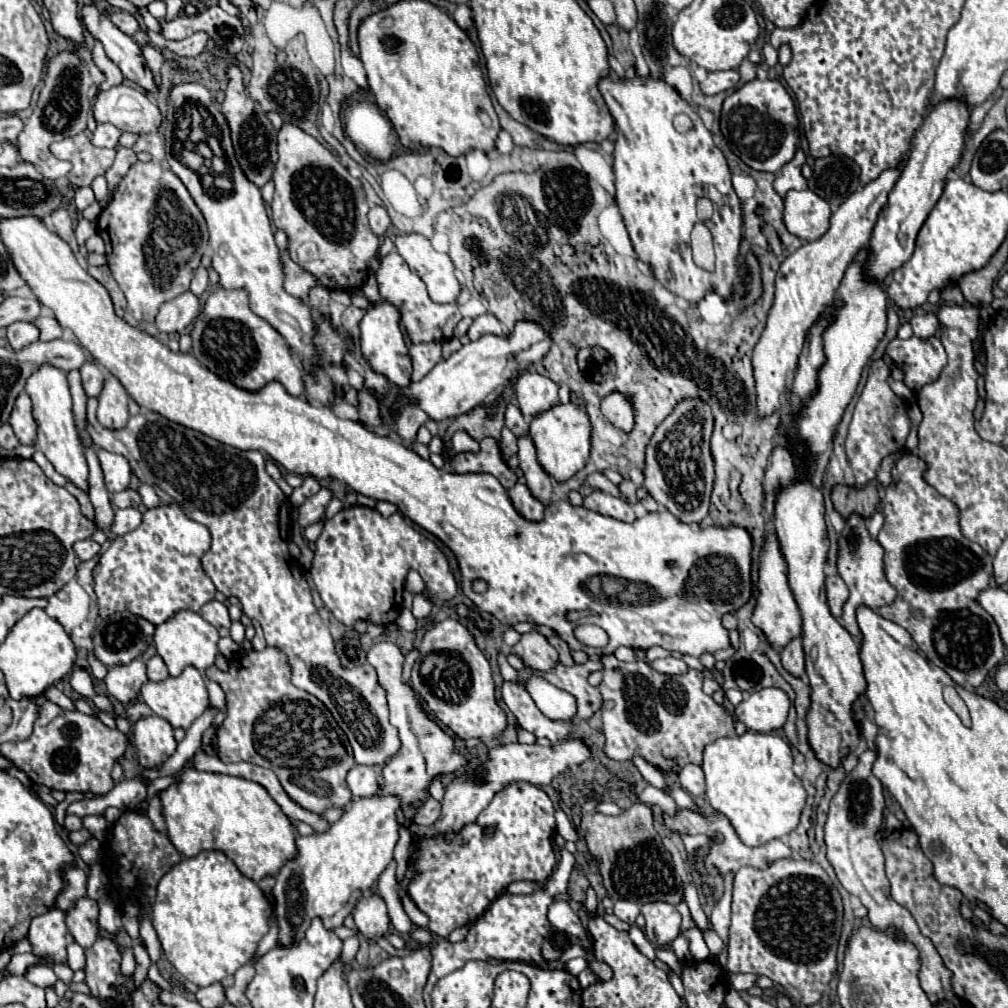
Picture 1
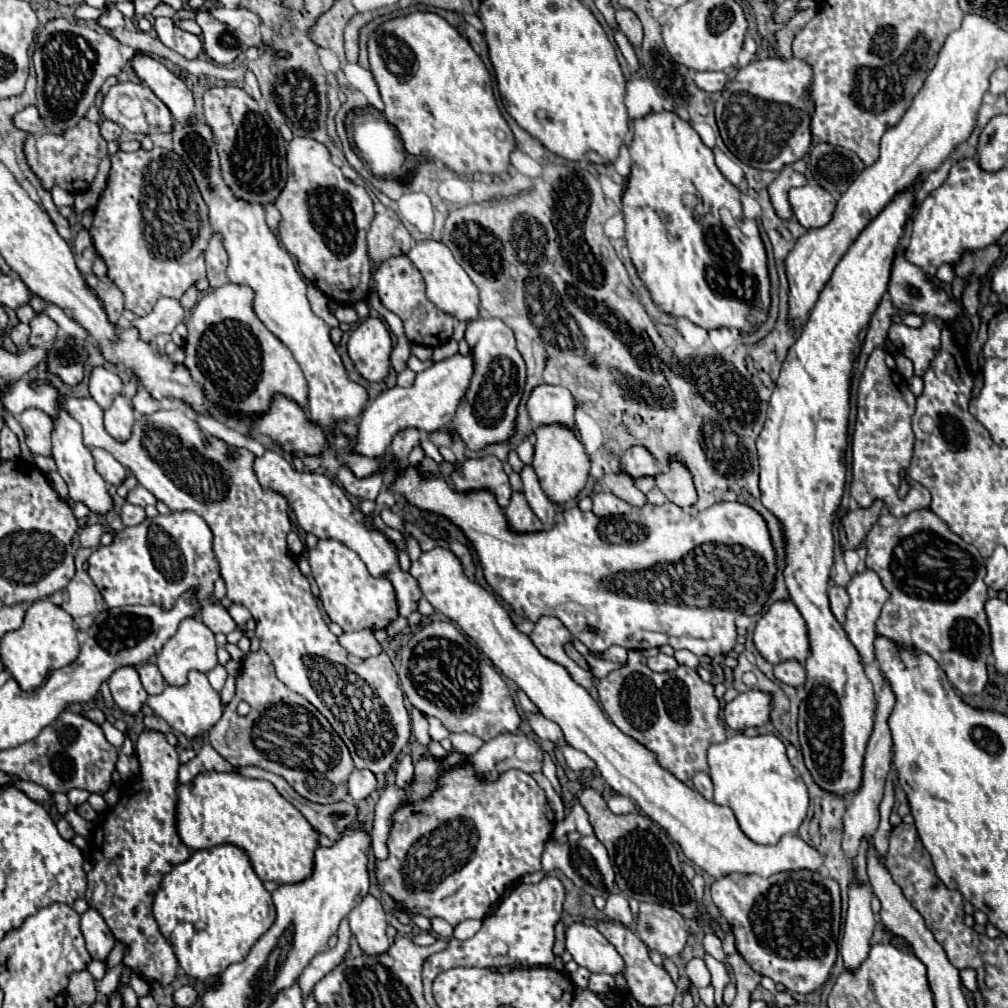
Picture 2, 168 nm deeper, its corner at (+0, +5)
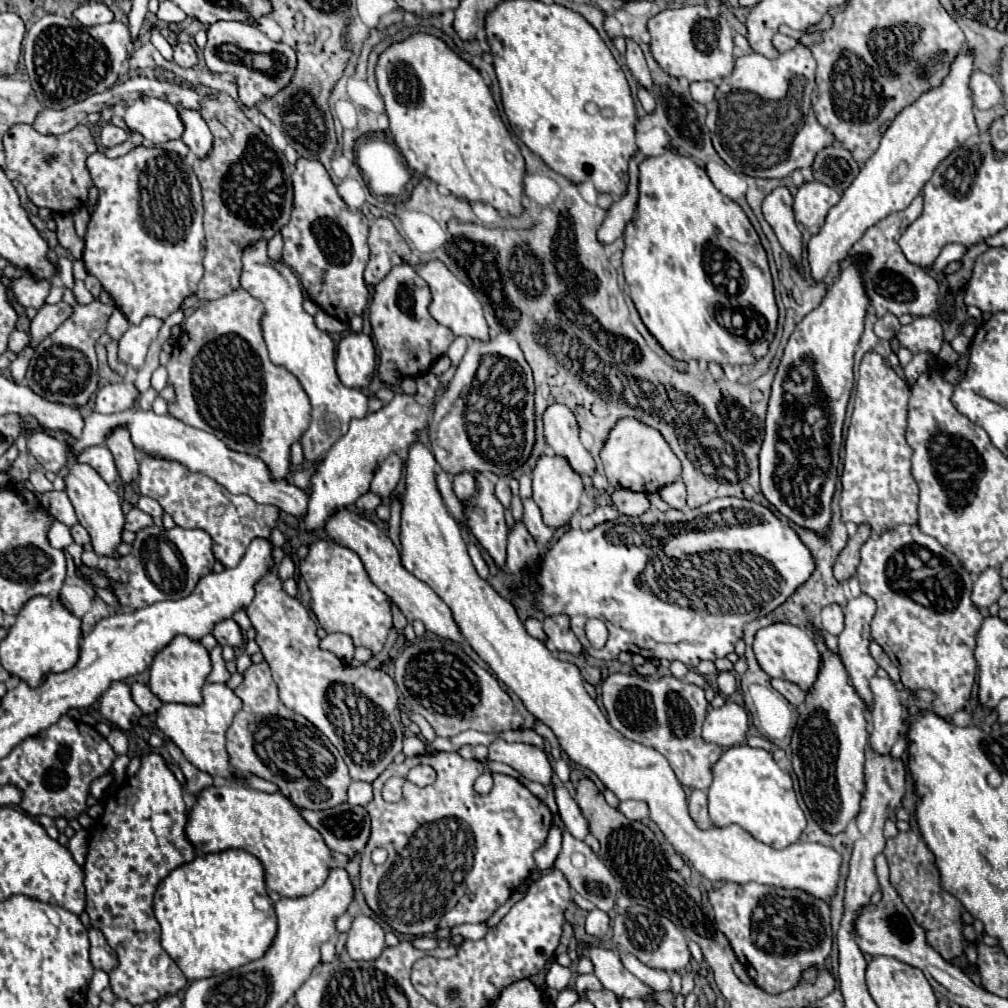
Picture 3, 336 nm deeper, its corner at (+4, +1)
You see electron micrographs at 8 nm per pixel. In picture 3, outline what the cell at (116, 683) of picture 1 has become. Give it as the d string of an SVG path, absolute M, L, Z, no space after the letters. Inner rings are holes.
M114 682L100 698L100 714L122 732L132 730L138 720L140 712L138 706L130 700L130 688L124 682Z

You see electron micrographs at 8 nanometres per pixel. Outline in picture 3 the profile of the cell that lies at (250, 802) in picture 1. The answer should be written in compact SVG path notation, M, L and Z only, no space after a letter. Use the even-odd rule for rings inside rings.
M238 782L222 788L210 786L198 794L186 824L186 836L200 854L222 852L224 848L240 848L254 854L264 864L266 886L284 898L312 894L324 884L332 868L332 852L322 834L300 816L286 796L280 792L266 794Z

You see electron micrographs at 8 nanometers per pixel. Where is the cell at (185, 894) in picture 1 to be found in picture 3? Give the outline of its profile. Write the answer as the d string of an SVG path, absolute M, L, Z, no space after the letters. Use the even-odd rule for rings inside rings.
M224 850L224 852L216 852L216 854L204 854L204 856L196 856L192 862L188 864L182 864L178 866L176 870L172 870L160 884L158 884L158 890L154 894L154 914L160 922L160 928L162 928L162 948L170 954L170 958L178 964L178 968L184 972L184 976L188 980L200 980L200 978L210 978L210 976L216 976L216 974L222 974L222 972L228 972L232 968L240 968L244 964L250 964L258 958L262 958L268 948L272 946L272 940L276 936L276 914L274 914L274 902L270 900L268 896L268 890L266 890L266 882L264 882L264 866L262 862L244 852L244 850Z

